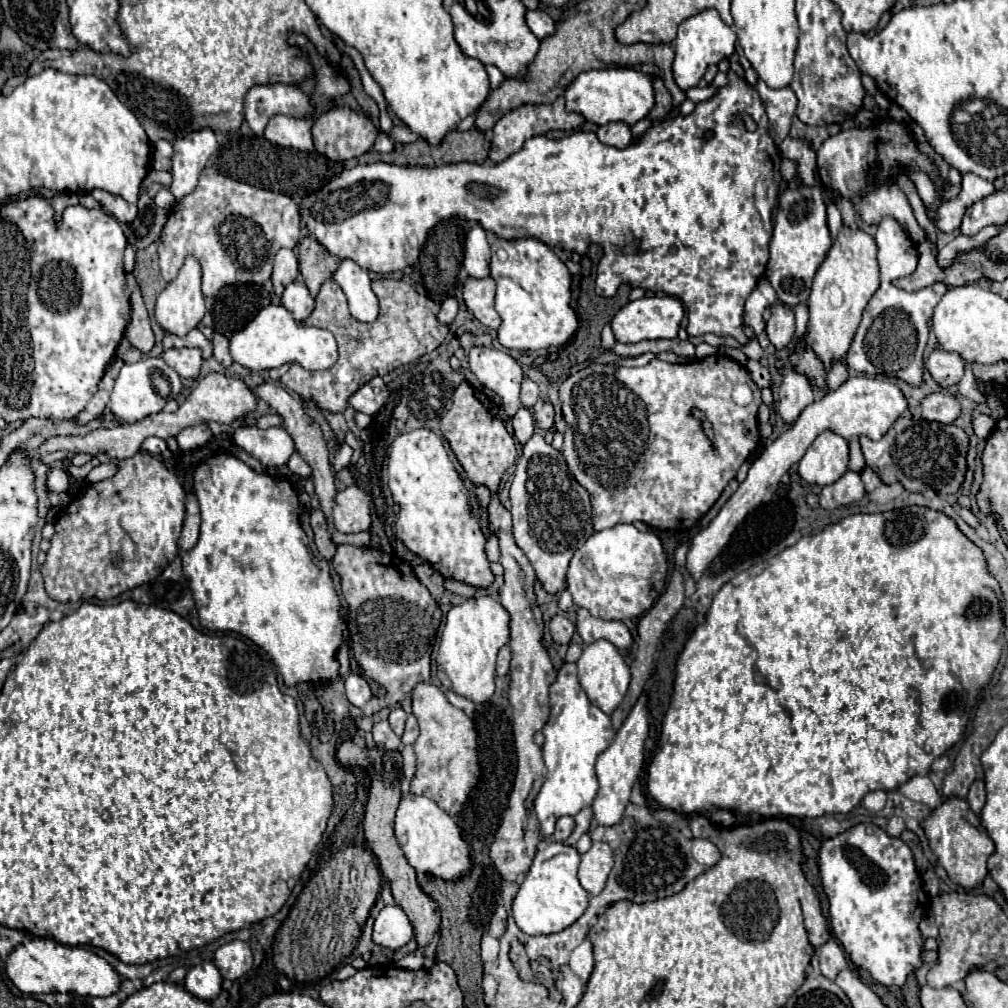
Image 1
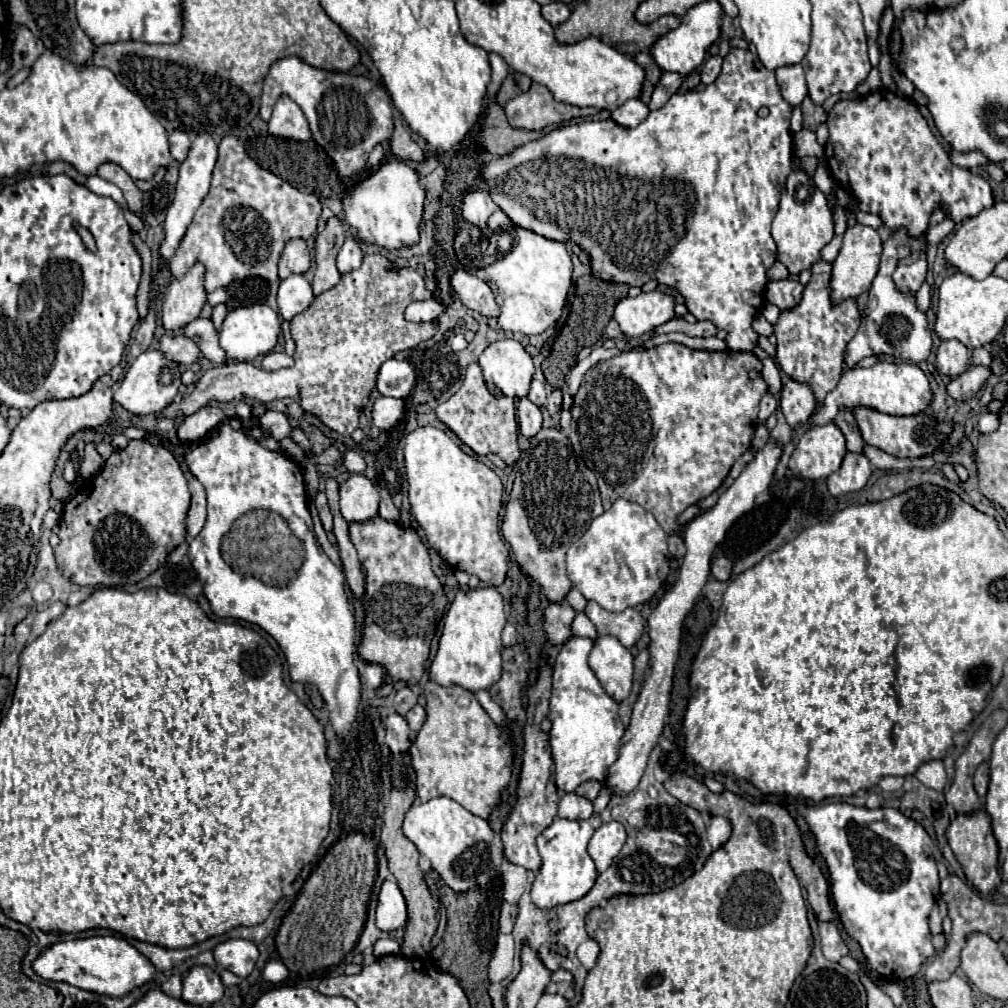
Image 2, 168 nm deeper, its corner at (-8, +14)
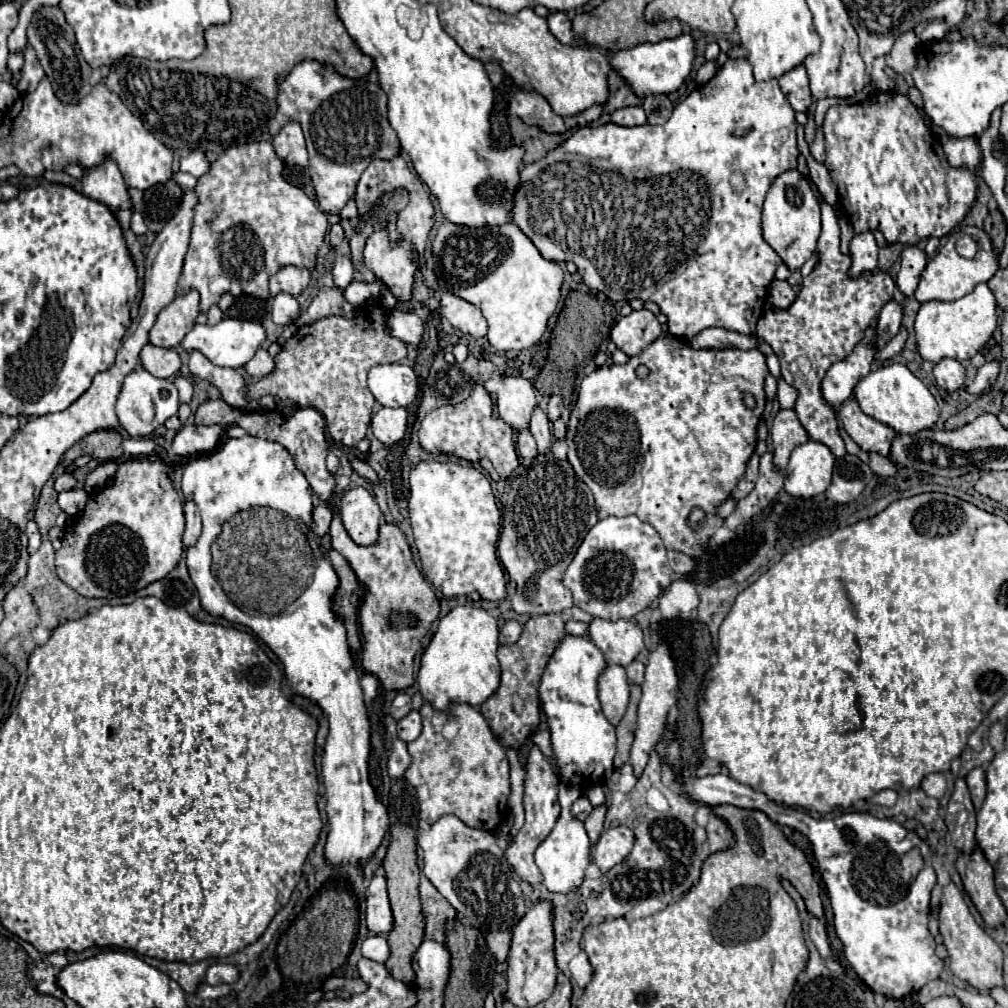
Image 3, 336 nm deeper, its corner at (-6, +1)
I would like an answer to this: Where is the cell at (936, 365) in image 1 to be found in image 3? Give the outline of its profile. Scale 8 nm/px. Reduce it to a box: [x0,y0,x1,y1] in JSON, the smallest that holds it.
[934,359,966,391]

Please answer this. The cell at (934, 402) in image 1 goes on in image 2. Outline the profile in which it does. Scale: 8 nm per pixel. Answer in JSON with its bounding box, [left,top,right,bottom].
[948,366,992,400]

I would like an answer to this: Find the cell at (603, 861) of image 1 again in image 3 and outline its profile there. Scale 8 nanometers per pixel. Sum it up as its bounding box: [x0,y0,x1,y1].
[592,827,634,873]

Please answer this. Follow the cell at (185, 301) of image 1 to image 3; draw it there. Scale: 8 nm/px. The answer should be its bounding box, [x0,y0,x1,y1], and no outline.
[150,289,200,347]

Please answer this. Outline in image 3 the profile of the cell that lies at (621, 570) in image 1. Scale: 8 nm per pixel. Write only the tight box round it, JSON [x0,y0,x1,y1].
[564,515,672,621]

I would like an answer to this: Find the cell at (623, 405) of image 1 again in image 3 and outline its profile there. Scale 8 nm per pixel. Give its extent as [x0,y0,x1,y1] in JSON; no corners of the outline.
[566,337,766,557]

